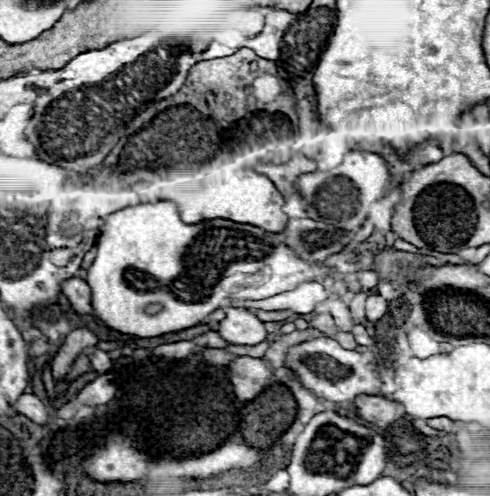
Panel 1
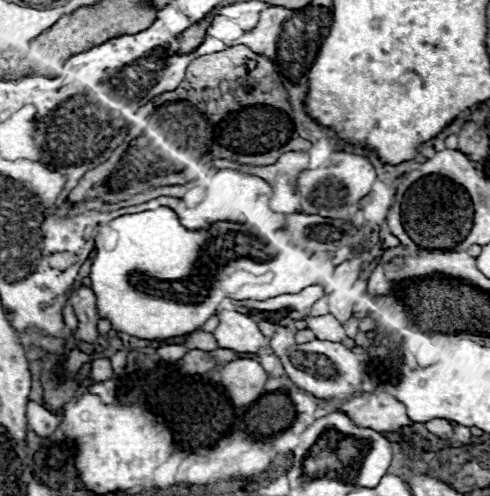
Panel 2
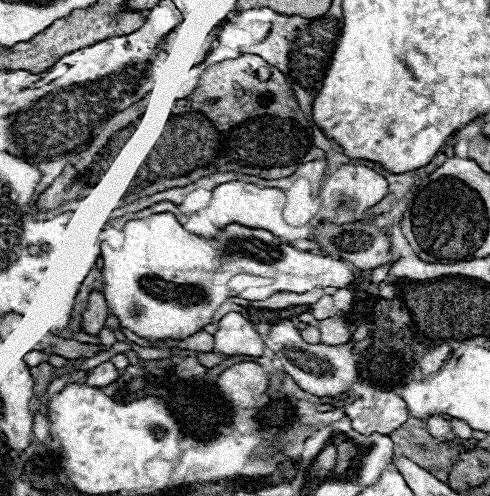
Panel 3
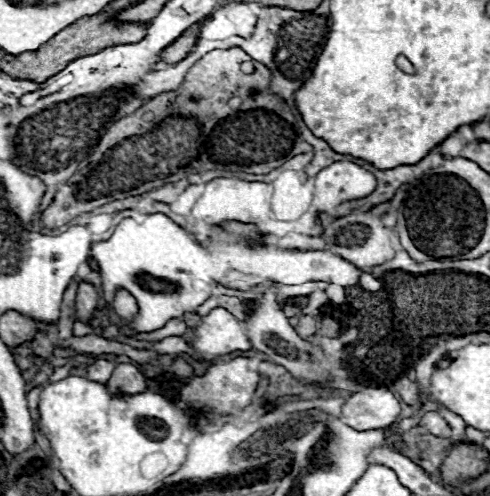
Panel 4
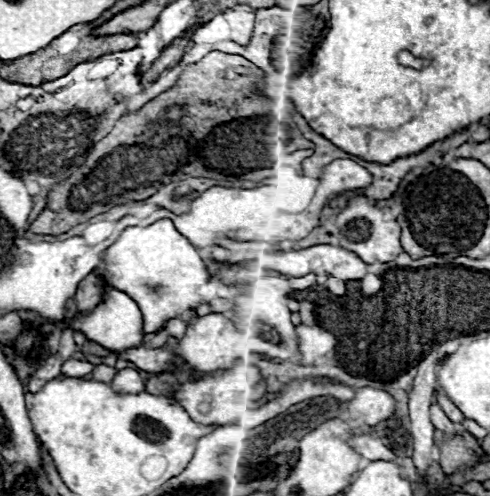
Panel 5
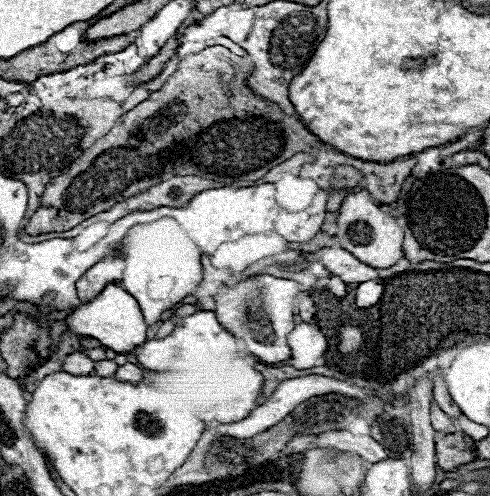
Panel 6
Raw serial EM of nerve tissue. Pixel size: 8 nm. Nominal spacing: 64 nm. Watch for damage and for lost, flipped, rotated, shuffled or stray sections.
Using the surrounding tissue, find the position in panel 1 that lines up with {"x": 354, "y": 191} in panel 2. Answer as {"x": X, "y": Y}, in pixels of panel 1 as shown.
{"x": 364, "y": 194}

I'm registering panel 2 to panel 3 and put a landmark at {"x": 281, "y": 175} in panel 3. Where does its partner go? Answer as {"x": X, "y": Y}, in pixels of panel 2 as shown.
{"x": 264, "y": 165}

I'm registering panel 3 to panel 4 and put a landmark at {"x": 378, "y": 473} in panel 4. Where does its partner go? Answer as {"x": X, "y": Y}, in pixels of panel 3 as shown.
{"x": 385, "y": 477}

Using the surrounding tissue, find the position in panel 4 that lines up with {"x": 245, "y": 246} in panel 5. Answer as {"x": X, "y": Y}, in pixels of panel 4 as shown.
{"x": 245, "y": 242}

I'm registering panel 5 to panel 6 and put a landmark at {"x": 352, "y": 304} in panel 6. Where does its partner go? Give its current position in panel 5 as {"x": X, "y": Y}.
{"x": 352, "y": 300}

